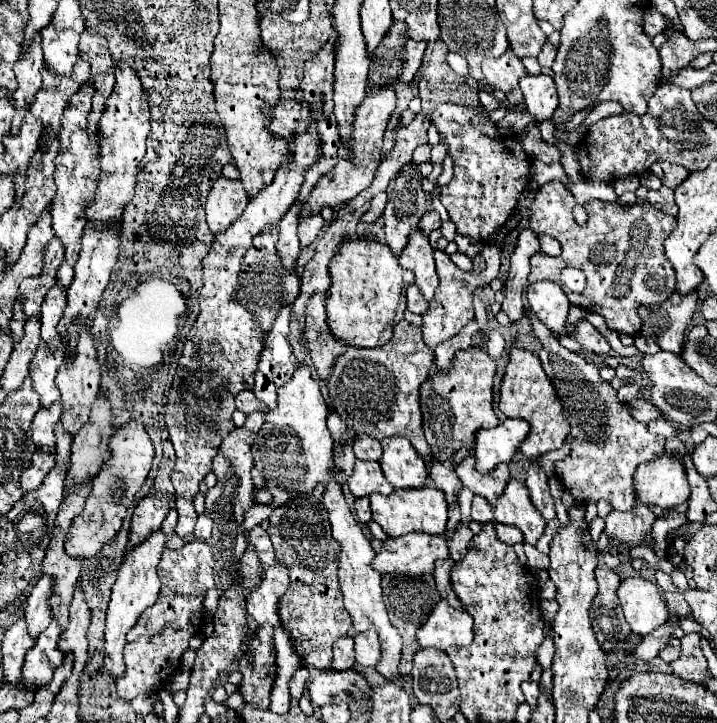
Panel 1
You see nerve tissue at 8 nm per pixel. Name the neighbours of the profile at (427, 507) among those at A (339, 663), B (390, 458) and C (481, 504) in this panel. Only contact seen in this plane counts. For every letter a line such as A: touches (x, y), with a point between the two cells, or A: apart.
A: apart
B: touches (409, 487)
C: apart

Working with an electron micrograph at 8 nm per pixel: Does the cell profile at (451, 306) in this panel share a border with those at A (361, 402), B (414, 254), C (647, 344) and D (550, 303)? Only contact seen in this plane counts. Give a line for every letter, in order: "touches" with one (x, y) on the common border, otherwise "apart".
A: touches (424, 340)
B: touches (437, 276)
C: apart
D: apart

